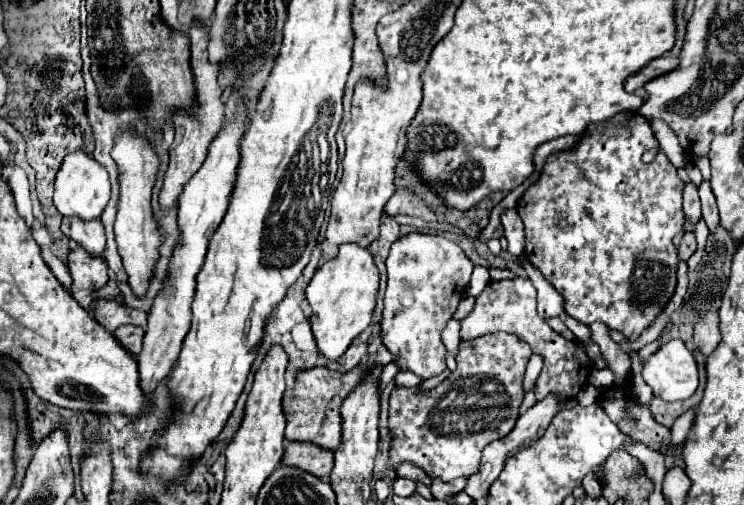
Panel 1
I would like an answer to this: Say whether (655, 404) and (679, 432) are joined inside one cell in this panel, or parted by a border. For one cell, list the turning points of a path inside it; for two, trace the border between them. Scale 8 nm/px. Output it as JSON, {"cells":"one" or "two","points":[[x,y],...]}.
{"cells":"two","points":[[671,429],[677,418],[679,418],[681,415],[689,411],[690,409],[695,409]]}

